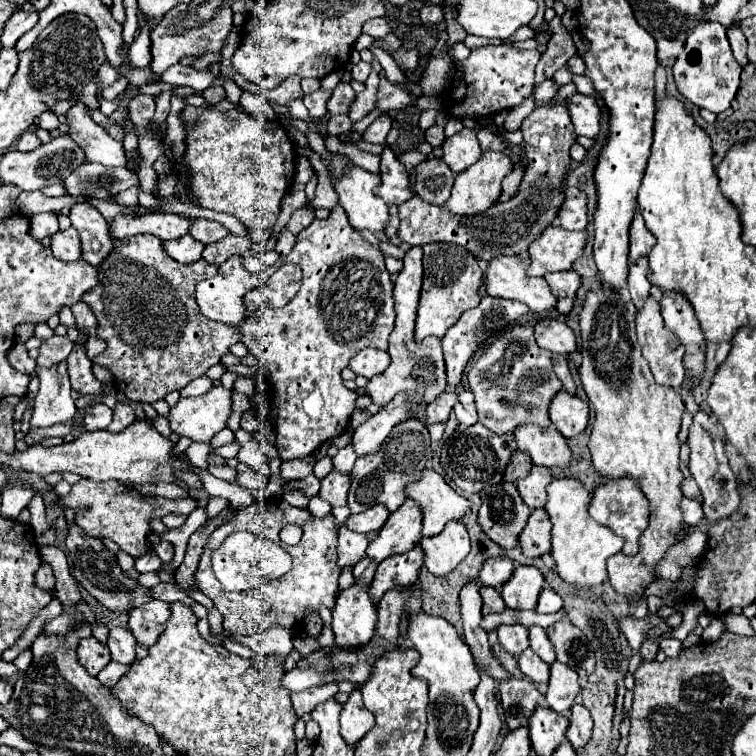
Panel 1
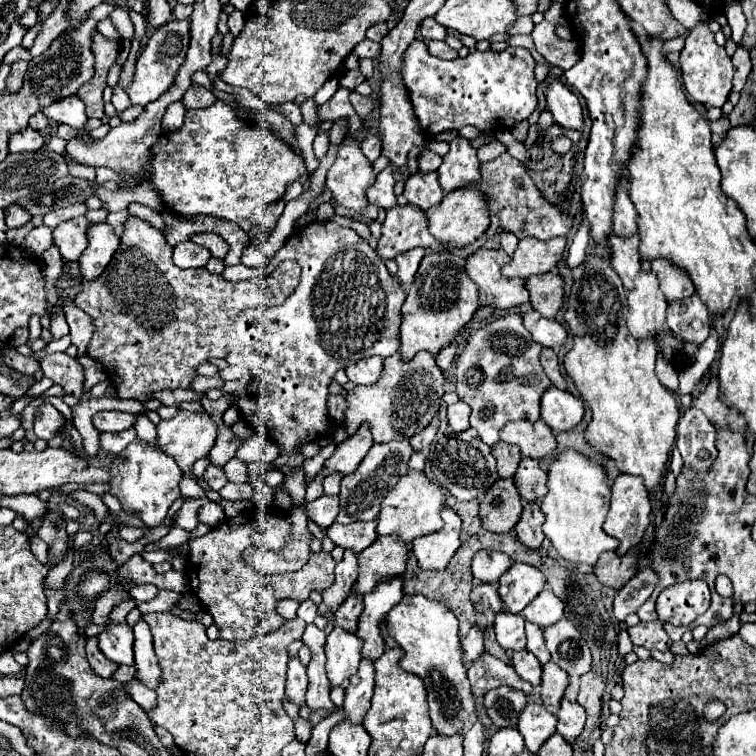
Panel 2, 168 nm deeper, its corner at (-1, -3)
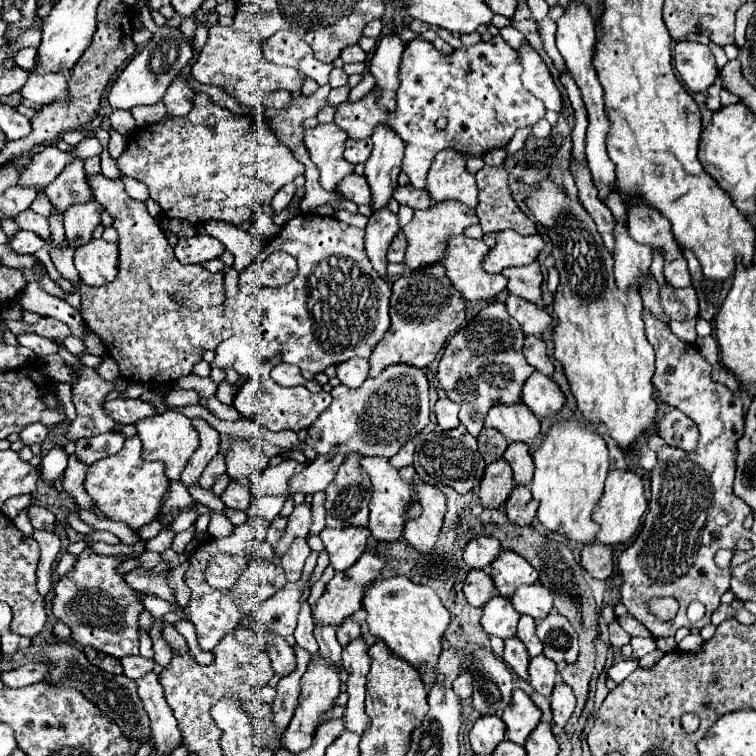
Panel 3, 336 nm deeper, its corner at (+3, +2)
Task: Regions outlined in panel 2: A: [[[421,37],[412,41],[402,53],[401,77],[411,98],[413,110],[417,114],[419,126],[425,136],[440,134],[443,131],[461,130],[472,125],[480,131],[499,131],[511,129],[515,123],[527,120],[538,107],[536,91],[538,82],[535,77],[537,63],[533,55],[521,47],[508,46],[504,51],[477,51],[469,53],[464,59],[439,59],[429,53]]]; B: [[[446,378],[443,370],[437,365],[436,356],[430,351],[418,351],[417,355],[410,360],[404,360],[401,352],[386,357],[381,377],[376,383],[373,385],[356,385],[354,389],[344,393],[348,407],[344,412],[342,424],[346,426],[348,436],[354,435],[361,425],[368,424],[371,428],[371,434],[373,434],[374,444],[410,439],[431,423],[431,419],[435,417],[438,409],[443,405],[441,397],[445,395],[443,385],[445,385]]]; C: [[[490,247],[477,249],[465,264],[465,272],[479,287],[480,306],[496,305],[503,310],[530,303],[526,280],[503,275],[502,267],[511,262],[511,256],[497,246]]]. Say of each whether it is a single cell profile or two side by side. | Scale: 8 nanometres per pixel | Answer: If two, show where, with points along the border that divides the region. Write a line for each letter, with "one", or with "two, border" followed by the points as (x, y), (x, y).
A: one
B: one
C: one

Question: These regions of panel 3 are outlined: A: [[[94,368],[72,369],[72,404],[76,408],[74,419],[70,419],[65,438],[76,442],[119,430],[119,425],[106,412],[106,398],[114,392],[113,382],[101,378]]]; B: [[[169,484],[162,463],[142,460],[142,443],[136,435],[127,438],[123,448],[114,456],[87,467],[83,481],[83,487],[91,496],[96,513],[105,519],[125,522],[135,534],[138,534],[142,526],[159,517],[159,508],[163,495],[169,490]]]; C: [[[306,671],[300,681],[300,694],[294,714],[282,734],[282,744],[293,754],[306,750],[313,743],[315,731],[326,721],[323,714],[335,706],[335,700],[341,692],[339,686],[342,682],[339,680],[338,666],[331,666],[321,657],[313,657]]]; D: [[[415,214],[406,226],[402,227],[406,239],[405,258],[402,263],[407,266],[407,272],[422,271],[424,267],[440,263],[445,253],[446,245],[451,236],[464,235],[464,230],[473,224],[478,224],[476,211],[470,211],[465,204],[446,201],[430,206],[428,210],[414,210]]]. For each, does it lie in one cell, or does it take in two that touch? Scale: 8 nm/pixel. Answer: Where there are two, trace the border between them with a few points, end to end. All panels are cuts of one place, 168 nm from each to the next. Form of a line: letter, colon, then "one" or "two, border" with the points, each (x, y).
A: one
B: one
C: one
D: one

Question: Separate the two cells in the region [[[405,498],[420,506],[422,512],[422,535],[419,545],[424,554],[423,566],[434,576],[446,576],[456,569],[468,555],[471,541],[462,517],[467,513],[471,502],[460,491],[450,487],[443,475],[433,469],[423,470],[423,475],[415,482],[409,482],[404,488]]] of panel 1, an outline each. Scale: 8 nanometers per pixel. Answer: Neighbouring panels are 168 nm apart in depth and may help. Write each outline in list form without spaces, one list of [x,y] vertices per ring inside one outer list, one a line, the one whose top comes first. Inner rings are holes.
[[[433,469],[423,470],[423,475],[404,488],[405,498],[420,506],[423,537],[437,536],[453,520],[462,521],[471,502],[460,491],[450,487],[443,475]]]
[[[459,520],[448,522],[437,536],[423,537],[419,545],[424,554],[423,566],[438,577],[456,569],[471,549],[467,528]]]

